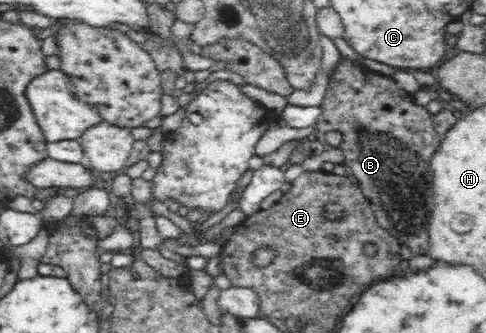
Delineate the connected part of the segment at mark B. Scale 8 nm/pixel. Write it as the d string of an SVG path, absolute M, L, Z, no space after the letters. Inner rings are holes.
M342 62L338 66L338 70L332 74L332 80L330 80L330 86L328 86L328 92L326 92L326 98L322 102L322 114L316 122L317 131L324 134L328 132L337 131L342 134L342 140L339 142L338 147L342 150L342 156L344 156L342 164L344 165L344 177L354 183L358 184L363 196L368 200L369 205L372 207L375 217L379 222L379 225L386 229L402 246L409 248L412 257L426 255L429 252L429 236L428 236L428 220L430 220L430 212L432 212L432 169L431 158L440 146L441 138L438 138L438 134L434 132L433 120L430 120L430 114L424 110L424 108L418 108L414 106L410 94L398 87L398 84L391 78L374 71L369 70L364 74L362 67L350 66L346 62Z

